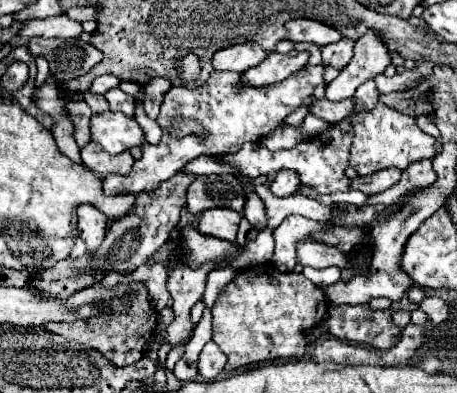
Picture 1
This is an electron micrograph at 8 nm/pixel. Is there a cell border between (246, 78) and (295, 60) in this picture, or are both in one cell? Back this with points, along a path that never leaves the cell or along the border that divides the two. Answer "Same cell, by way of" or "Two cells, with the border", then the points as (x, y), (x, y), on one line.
Same cell, by way of (270, 68)

